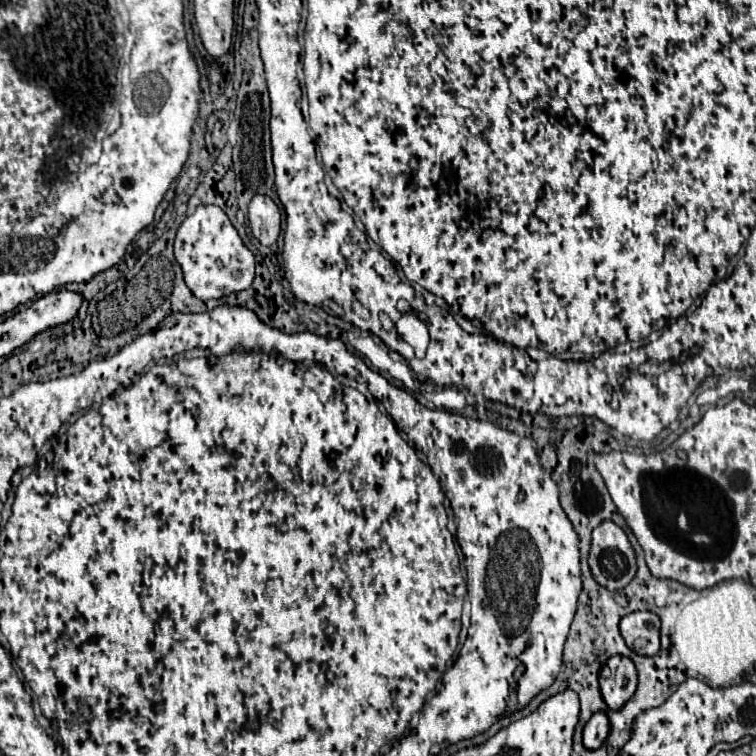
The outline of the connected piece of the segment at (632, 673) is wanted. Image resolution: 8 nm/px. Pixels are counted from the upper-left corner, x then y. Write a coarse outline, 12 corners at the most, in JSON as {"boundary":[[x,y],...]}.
{"boundary":[[629,657],[607,661],[611,675],[599,679],[609,709],[621,709],[637,689]]}

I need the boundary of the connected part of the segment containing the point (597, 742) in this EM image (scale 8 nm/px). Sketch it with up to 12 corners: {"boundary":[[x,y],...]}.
{"boundary":[[595,713],[583,729],[583,745],[599,749],[609,735],[609,719]]}

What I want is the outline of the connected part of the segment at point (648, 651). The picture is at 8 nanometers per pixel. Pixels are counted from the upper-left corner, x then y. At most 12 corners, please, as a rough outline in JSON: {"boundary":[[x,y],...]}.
{"boundary":[[651,611],[621,619],[621,635],[639,655],[659,651],[661,619]]}

